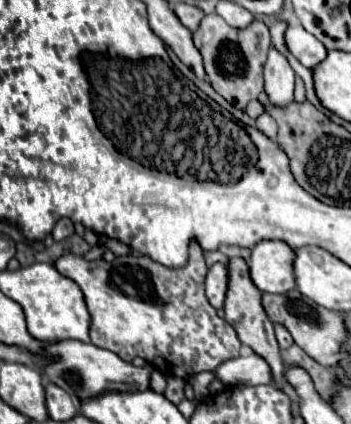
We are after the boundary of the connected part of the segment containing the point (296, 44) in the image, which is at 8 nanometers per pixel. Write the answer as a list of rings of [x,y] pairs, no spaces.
[[[287,23],[285,45],[289,47],[291,55],[295,55],[299,63],[309,69],[315,67],[319,61],[323,61],[327,55],[323,43],[317,41],[311,33],[307,33],[299,23]]]

